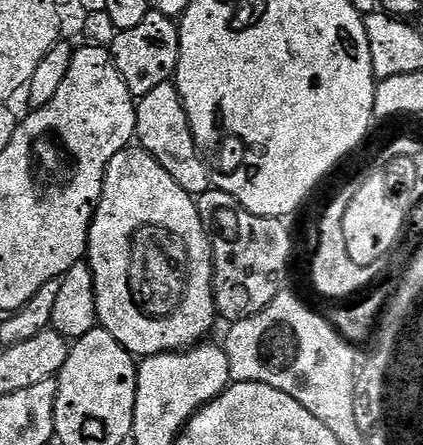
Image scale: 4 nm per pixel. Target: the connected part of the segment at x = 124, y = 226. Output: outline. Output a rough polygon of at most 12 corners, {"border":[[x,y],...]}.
{"border":[[145,149],[108,163],[86,252],[135,358],[219,320],[197,200]]}

